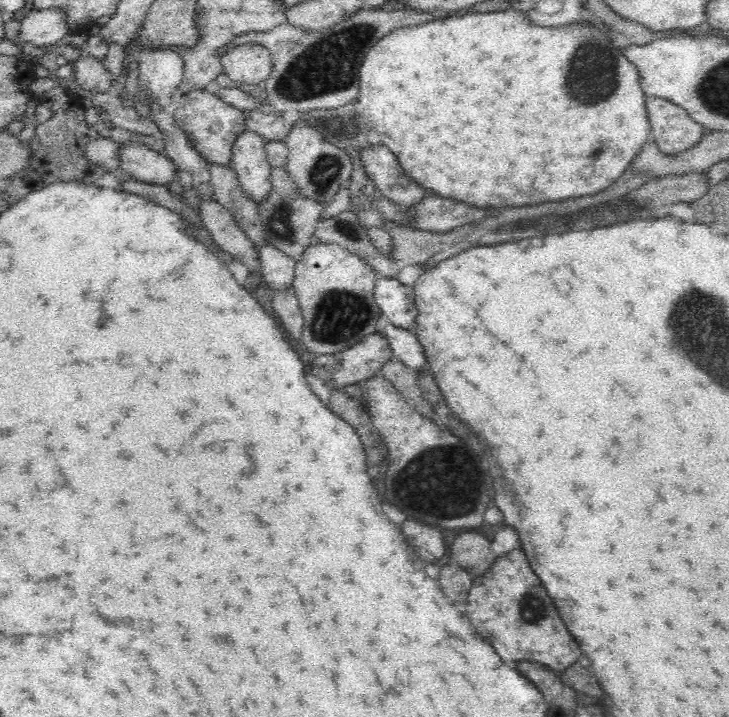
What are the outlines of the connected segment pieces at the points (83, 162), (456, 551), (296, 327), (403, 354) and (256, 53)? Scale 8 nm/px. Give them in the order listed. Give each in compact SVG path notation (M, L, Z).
M60 85L46 91L42 95L42 98L42 101L50 111L52 111L53 115L50 120L36 122L35 136L32 138L30 148L34 148L37 151L34 151L34 154L30 156L30 162L26 168L13 174L12 179L10 179L10 182L6 185L5 190L3 191L3 194L7 199L6 203L9 203L10 206L14 205L17 201L25 197L27 194L30 194L32 191L41 190L45 186L53 183L67 182L70 180L76 182L98 183L102 177L105 177L108 174L108 170L106 170L103 165L92 162L85 155L85 150L88 143L92 142L92 140L96 140L96 138L110 137L112 130L114 130L114 125L112 125L108 119L99 118L94 126L87 126L84 122L84 111L86 108L81 104L82 97L74 96L71 99Z
M463 530L455 536L449 552L456 566L462 566L472 576L480 576L497 558L490 546L491 541L482 534Z
M293 287L283 291L270 292L268 309L284 324L286 331L292 338L301 340L304 317L299 307L298 297L294 294Z
M383 319L376 332L388 339L388 347L392 349L392 356L402 361L408 368L420 371L427 368L427 358L422 343L413 330L394 326Z
M248 42L230 46L230 51L221 55L223 72L235 82L264 84L273 70L272 53L268 47Z

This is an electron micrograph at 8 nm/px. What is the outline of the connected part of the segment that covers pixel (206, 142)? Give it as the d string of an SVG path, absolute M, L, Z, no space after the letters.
M200 89L185 93L174 106L175 123L190 139L191 145L202 155L206 164L227 167L233 157L232 149L240 134L247 131L245 113L243 110L226 104L214 90Z

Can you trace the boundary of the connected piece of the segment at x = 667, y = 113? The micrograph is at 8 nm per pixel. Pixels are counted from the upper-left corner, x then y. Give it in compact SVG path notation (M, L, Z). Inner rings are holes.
M646 97L645 112L654 143L660 152L677 155L692 148L702 136L703 127L684 108L664 98Z

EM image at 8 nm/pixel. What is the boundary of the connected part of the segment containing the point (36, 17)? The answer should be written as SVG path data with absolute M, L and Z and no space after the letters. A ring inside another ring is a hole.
M61 8L32 10L20 21L20 34L15 40L15 44L20 47L28 42L38 47L52 44L72 32L72 27L80 26L80 24L70 26L67 14Z

